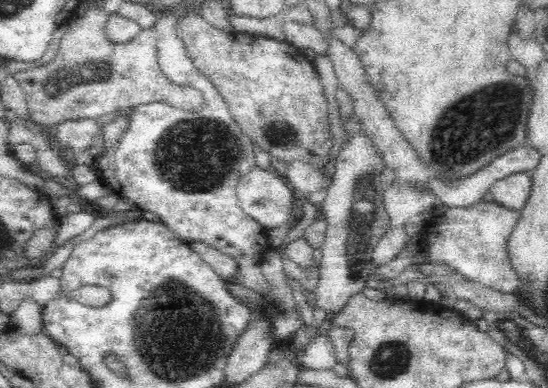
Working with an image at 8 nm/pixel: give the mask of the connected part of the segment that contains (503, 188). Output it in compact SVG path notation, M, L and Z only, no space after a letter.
M516 172L512 176L506 176L504 180L498 180L492 186L492 190L488 190L488 200L494 200L508 210L522 212L530 192L532 192L532 174Z

